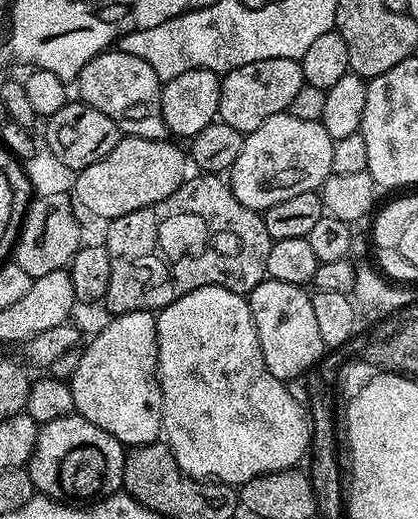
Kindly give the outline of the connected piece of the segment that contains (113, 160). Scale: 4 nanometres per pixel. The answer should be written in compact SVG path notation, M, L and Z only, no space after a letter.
M123 135L117 146L100 162L92 162L92 166L75 175L78 177L74 180L73 199L81 207L83 204L92 215L99 216L102 222L109 222L168 198L168 194L176 191L187 175L183 149L181 152L170 143L169 139L149 140Z

